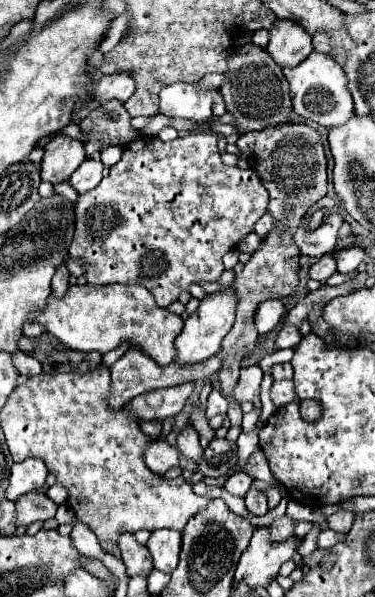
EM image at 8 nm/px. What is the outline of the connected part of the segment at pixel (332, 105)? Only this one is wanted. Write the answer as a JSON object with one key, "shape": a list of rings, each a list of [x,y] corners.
{"shape":[[[312,52],[304,62],[300,62],[296,68],[284,68],[284,76],[290,84],[290,96],[292,96],[292,108],[296,114],[300,114],[306,120],[312,120],[320,126],[334,128],[342,126],[350,120],[354,114],[354,102],[348,90],[346,74],[338,62],[332,58],[326,58],[326,54]]]}

